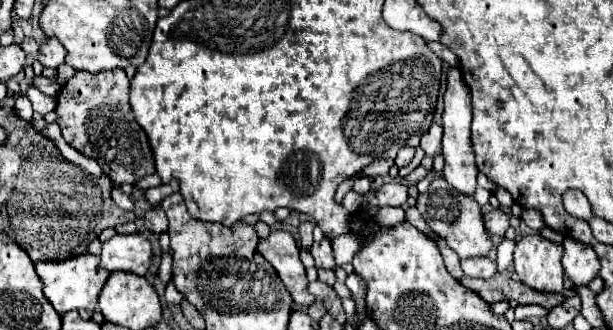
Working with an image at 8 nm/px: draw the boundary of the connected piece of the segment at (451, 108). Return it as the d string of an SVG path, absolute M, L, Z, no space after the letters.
M450 68L448 72L448 90L444 94L444 140L442 140L442 156L446 160L444 164L444 178L448 184L452 184L458 192L466 194L466 196L474 196L476 190L476 176L478 176L478 166L474 162L474 150L470 144L470 122L472 122L472 102L470 102L470 88L466 86L460 70Z

